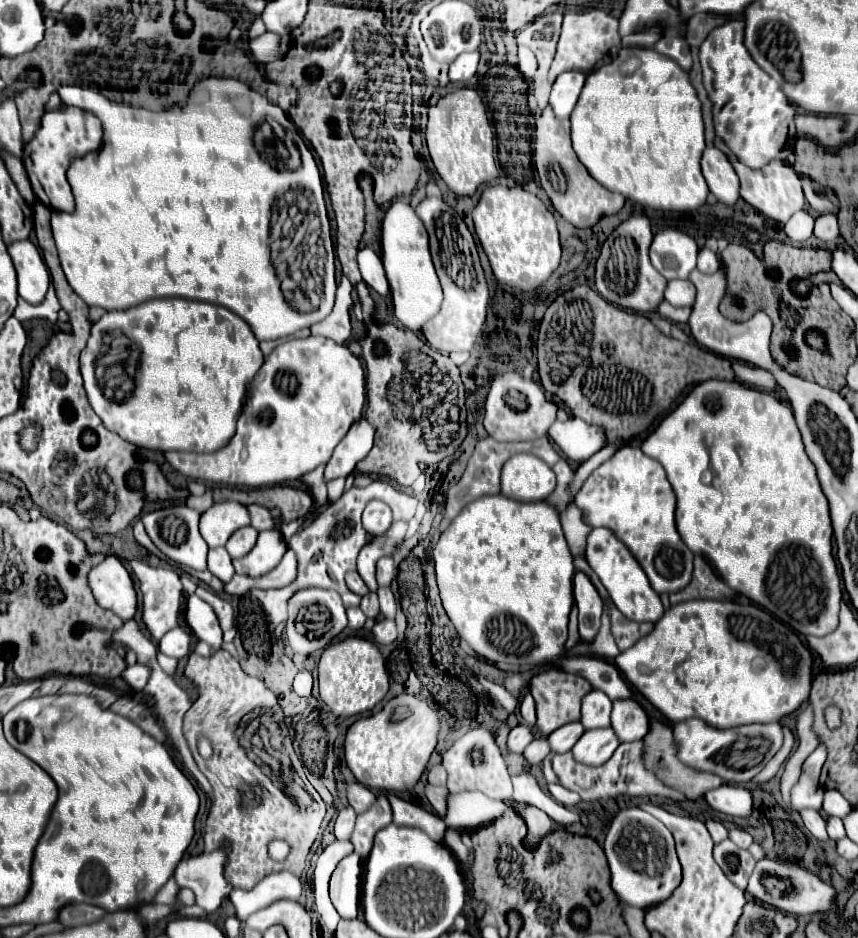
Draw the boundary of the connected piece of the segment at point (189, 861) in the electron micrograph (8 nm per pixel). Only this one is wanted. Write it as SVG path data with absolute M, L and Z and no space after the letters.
M224 840L222 846L212 852L182 858L174 872L178 886L192 888L196 894L196 904L206 912L214 912L232 890L224 878L228 846L230 844Z

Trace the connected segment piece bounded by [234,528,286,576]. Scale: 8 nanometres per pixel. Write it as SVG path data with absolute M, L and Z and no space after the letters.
M274 528L272 532L260 532L256 546L240 560L234 560L234 568L238 574L244 576L262 576L278 566L284 552L286 552L286 542L280 530Z

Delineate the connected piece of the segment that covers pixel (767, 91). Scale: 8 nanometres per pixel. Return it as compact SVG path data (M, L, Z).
M730 20L714 28L700 46L700 60L702 82L712 102L716 136L720 136L738 160L750 168L762 168L776 158L784 160L784 148L794 140L788 132L796 110L784 96L780 84L760 70L748 54L744 46L744 22Z

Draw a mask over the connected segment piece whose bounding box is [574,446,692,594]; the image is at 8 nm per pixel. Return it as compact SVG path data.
M624 446L620 448L612 458L600 465L584 482L577 494L574 503L583 511L583 519L590 528L608 528L616 534L620 542L626 544L626 548L632 552L632 556L638 560L642 570L646 572L652 588L662 592L678 592L682 590L690 578L692 578L692 552L682 542L678 530L674 528L674 508L676 508L676 496L666 480L664 468L654 460L648 458L638 446Z

